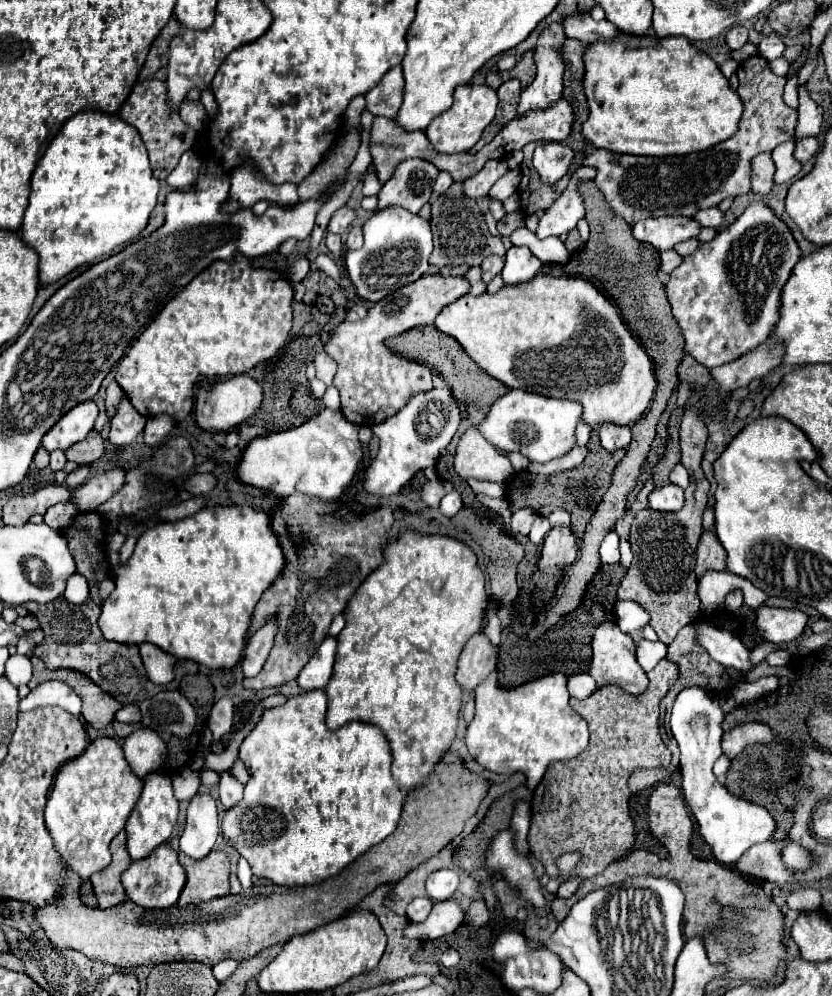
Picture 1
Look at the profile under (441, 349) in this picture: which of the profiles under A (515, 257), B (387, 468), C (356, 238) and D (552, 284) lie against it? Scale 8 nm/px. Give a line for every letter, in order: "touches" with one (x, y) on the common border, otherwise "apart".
A: apart
B: touches (451, 393)
C: apart
D: touches (470, 357)

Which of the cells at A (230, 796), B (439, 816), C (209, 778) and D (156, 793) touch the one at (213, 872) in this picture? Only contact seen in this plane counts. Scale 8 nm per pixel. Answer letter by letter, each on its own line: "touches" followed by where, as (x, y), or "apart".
A: apart
B: touches (202, 902)
C: apart
D: apart

